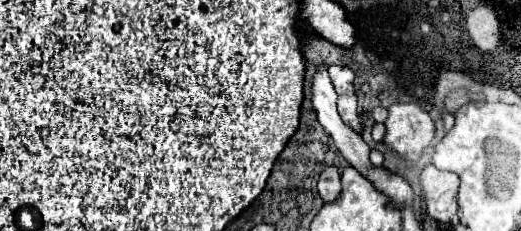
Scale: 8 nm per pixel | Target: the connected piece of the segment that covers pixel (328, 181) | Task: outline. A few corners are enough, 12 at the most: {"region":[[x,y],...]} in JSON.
{"region":[[325,166],[317,190],[323,202],[339,196],[341,174],[337,166]]}

